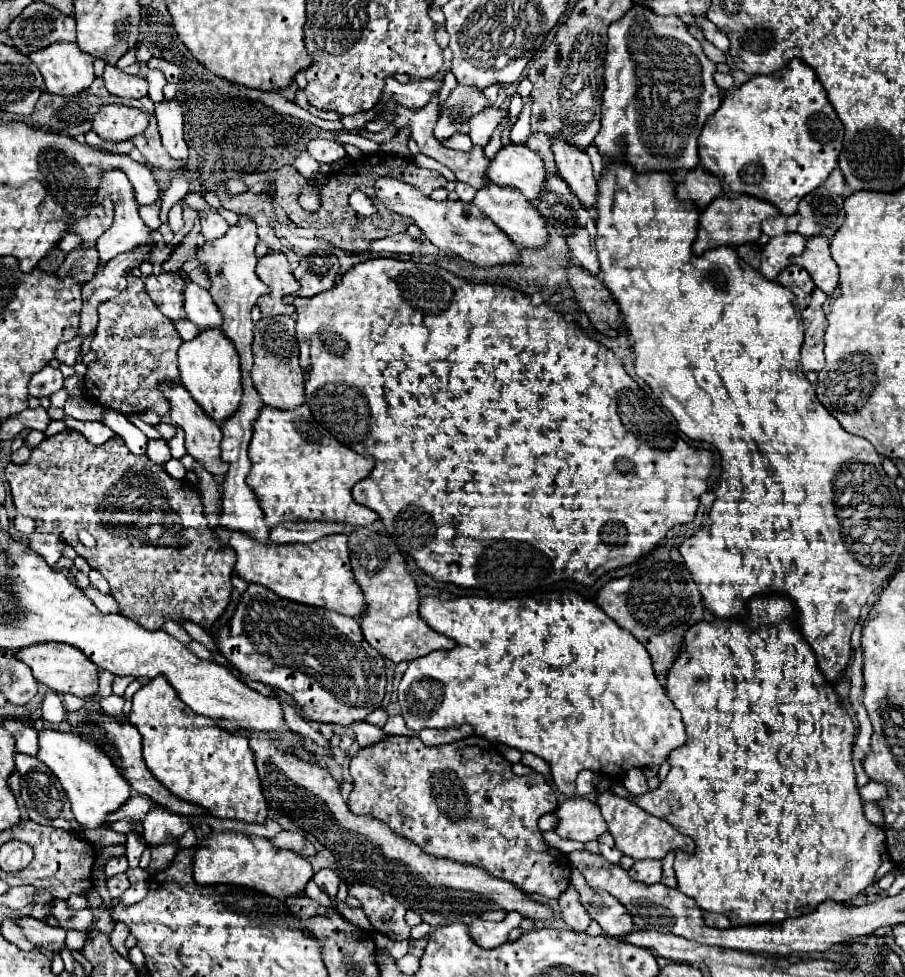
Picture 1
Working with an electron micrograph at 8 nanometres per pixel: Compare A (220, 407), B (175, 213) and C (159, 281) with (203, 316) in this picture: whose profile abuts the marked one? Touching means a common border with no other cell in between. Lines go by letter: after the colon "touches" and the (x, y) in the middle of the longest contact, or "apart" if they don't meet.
A: touches (211, 327)
B: apart
C: touches (182, 299)

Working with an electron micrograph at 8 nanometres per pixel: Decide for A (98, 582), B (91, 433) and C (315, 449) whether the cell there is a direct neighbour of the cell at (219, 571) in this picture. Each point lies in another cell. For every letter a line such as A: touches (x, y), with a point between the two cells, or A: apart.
A: touches (103, 577)
B: touches (88, 440)
C: apart

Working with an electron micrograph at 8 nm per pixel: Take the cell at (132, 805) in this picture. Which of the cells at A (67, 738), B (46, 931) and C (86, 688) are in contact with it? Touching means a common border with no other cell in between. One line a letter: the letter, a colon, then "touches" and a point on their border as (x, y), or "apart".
A: touches (115, 809)
B: apart
C: apart

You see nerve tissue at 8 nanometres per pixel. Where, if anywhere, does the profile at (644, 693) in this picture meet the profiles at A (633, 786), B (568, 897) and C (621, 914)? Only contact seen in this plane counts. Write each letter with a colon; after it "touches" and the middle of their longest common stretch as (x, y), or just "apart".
A: touches (629, 769)
B: apart
C: apart

